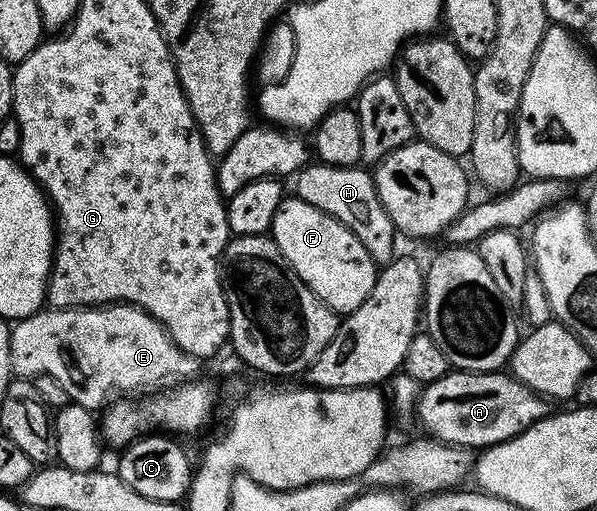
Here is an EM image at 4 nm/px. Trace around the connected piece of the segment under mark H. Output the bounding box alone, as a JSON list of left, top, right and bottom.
[296,163,396,267]

